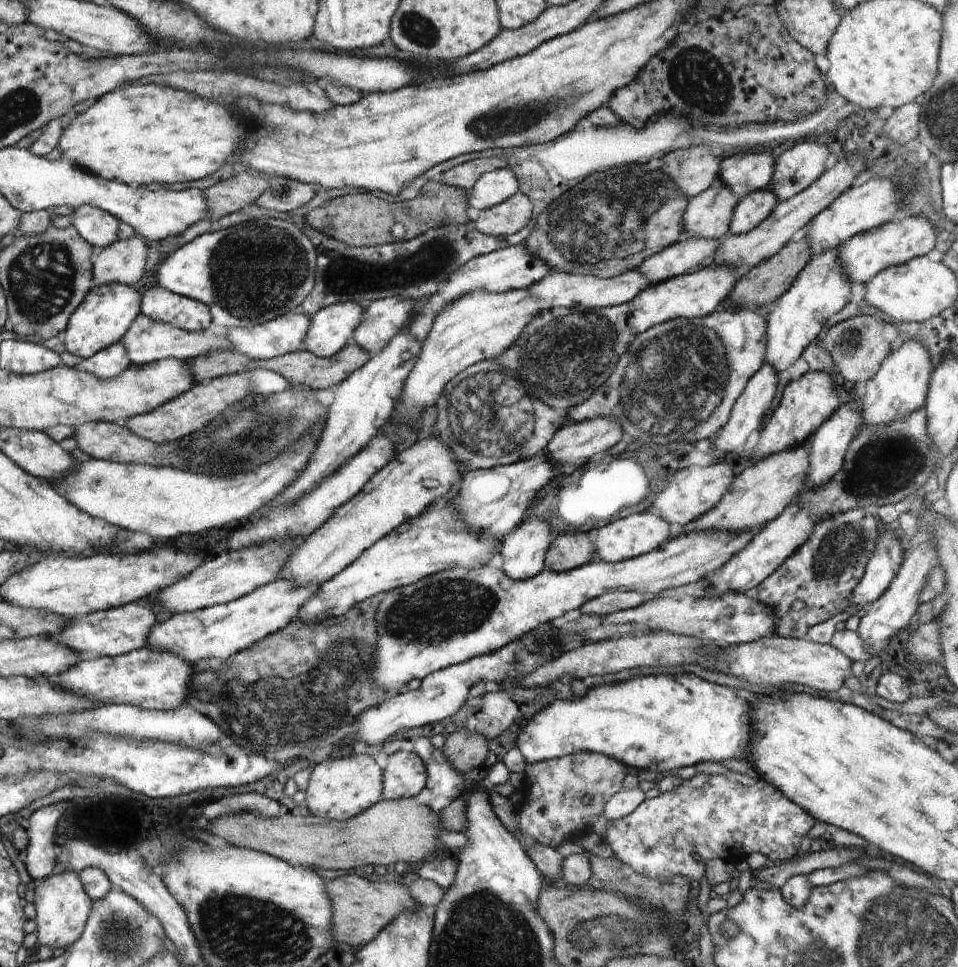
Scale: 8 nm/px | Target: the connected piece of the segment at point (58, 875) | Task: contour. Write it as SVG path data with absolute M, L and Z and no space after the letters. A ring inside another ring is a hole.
M57 870L52 876L39 882L33 902L36 906L37 943L52 949L74 945L85 932L85 926L92 914L93 902L76 870Z

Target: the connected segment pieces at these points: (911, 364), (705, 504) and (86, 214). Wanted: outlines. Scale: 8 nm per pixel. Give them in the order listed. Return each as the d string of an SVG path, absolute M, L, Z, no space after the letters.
M908 340L892 351L874 377L866 382L866 394L861 404L864 425L888 426L890 422L908 418L908 414L923 408L933 370L930 354L920 342Z
M722 461L712 466L690 466L672 471L666 479L666 488L656 494L651 510L670 524L685 526L714 508L720 498L728 492L734 478L735 474L730 466Z
M80 206L74 213L73 226L78 235L90 242L91 246L106 248L118 241L120 220L94 206Z

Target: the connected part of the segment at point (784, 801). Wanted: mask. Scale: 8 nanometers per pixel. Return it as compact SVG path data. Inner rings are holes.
M733 771L718 776L698 773L690 780L683 780L674 790L661 793L652 800L645 799L634 812L620 818L620 821L608 820L604 838L615 858L637 874L662 877L664 880L679 875L691 882L701 880L710 860L733 861L735 856L747 858L752 853L762 853L772 862L787 862L798 857L802 839L815 824L810 814L761 778L750 778Z

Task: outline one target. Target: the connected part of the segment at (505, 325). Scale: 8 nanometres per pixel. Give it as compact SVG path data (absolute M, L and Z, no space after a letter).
M474 290L472 294L464 294L454 300L450 306L440 310L438 318L434 318L432 330L426 336L420 358L414 366L406 386L398 398L393 417L400 414L420 414L436 403L442 394L446 382L450 382L456 374L460 374L480 361L496 358L522 334L528 322L541 312L538 300L534 300L524 290L510 290L498 294Z

